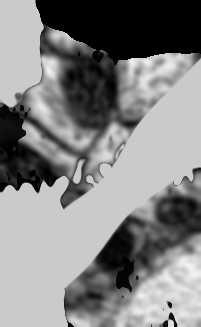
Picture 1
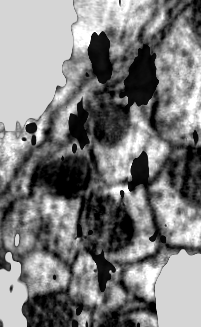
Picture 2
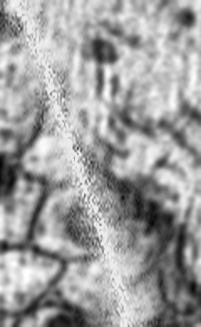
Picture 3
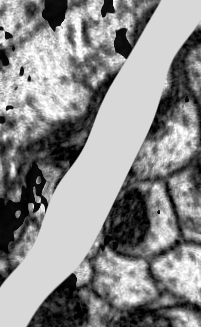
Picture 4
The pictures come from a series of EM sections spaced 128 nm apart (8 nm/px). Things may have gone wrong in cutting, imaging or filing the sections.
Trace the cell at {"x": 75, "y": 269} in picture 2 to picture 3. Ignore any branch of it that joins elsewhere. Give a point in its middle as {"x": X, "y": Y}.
{"x": 87, "y": 285}

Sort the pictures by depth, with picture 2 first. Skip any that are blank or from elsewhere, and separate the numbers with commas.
2, 1, 4, 3

